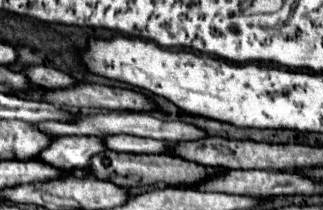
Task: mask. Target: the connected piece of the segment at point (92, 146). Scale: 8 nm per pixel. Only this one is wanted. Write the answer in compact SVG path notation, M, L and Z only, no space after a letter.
M62 136L52 148L40 152L38 160L58 168L86 168L104 148L106 142L100 136Z

